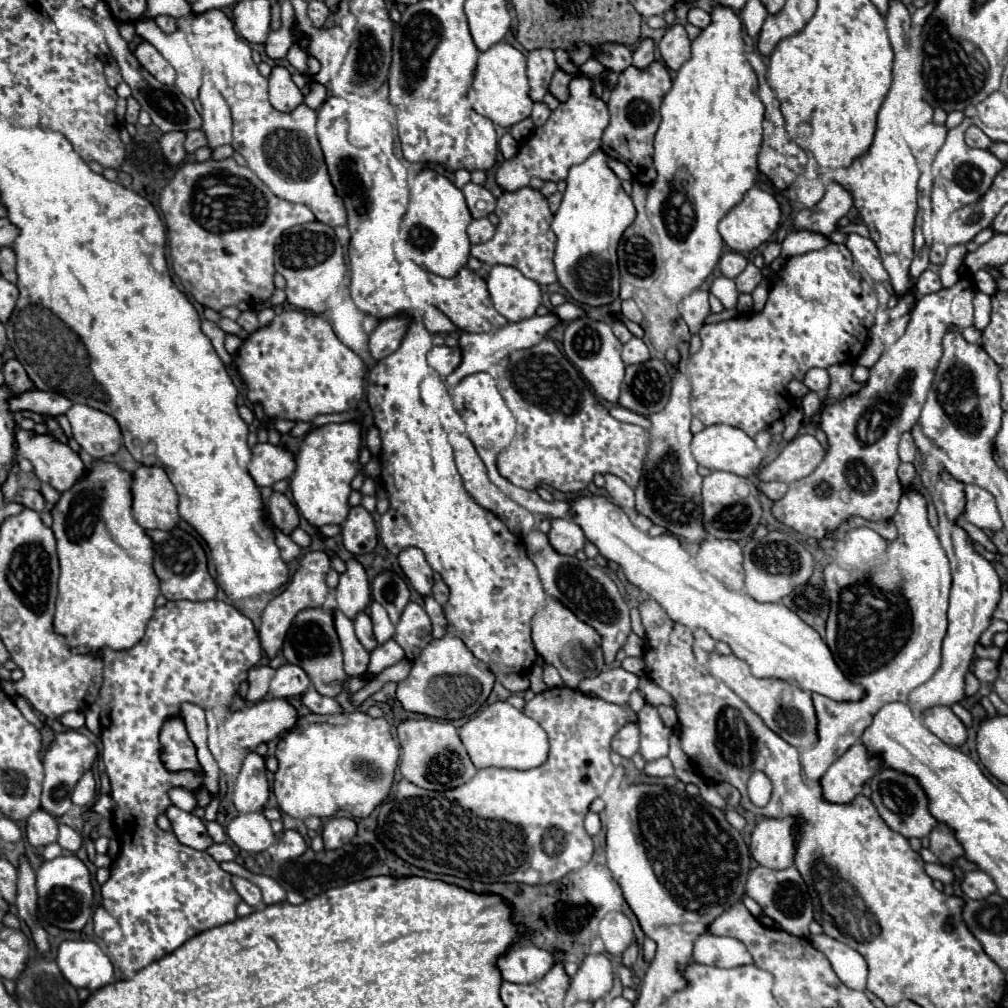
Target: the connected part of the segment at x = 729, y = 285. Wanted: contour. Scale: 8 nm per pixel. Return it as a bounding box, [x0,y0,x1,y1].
[710,276,738,308]

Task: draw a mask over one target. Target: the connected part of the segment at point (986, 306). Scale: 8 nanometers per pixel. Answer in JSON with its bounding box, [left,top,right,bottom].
[972,292,990,332]

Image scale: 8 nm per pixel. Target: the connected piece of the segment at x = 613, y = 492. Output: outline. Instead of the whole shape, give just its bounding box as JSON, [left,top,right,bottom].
[606,474,634,508]

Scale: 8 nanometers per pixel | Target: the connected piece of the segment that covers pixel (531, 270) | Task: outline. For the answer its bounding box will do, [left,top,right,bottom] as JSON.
[470,188,556,284]

